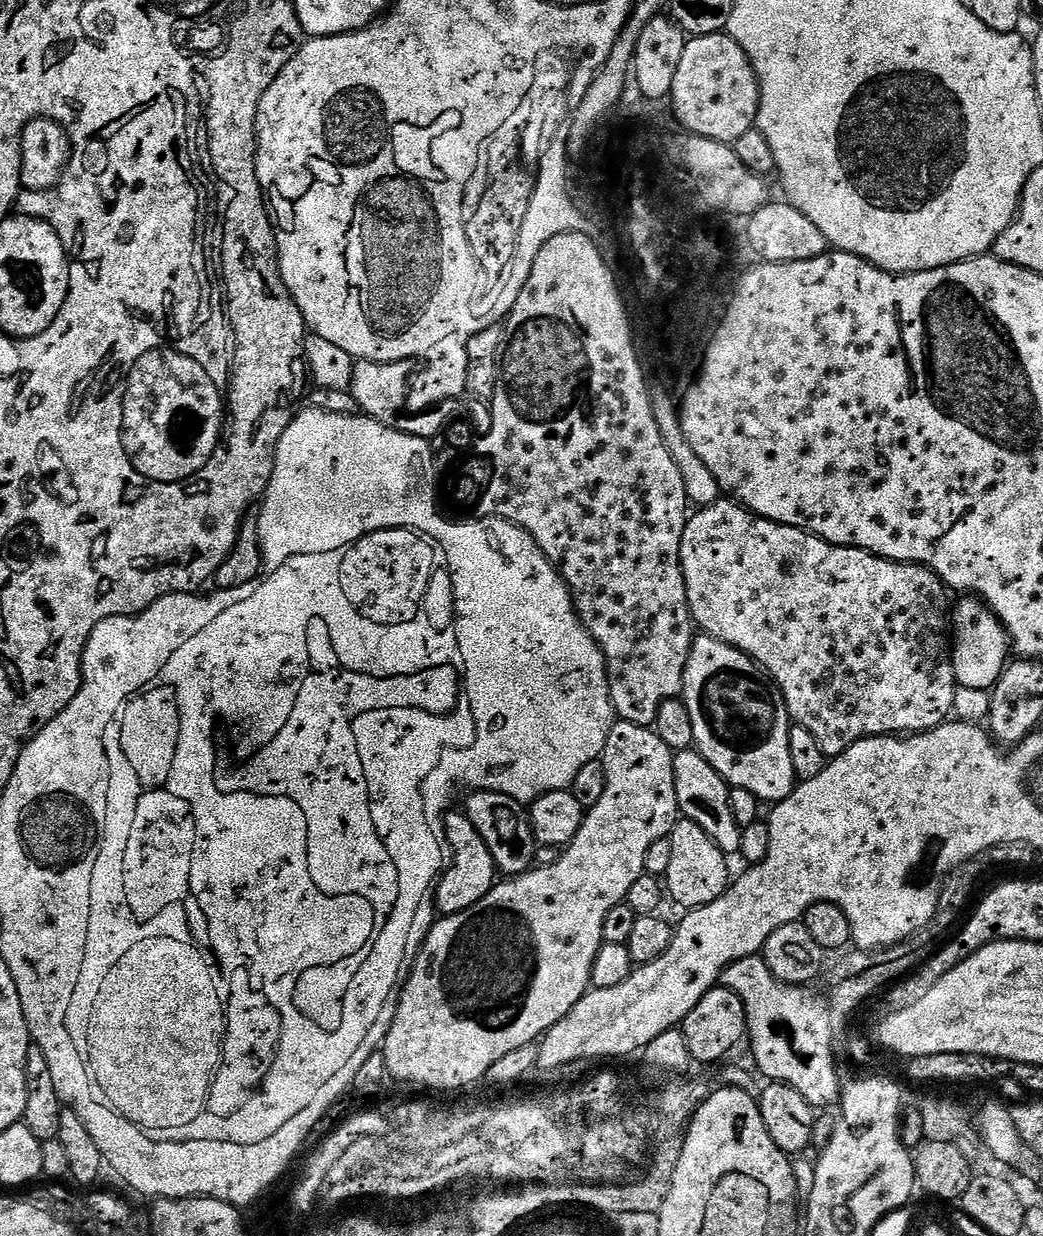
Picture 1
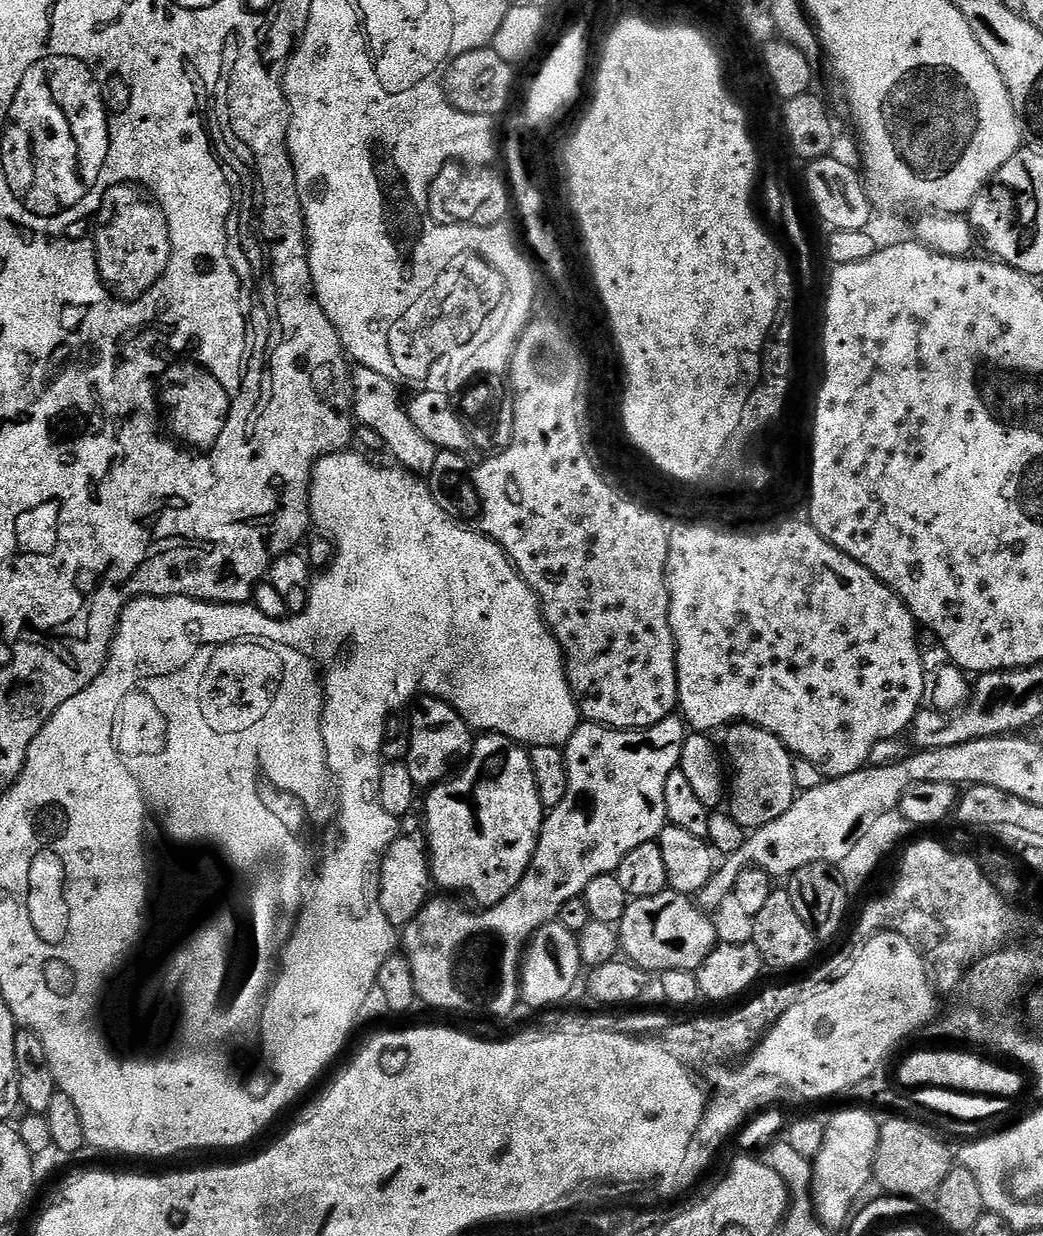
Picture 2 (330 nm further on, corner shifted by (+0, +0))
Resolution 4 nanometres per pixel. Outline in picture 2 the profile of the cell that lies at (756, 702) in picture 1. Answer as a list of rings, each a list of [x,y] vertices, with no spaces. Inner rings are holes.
[[[736,722],[723,733],[723,751],[728,751],[726,760],[732,763],[730,770],[730,814],[745,830],[755,830],[782,818],[796,801],[798,789],[794,782],[793,755],[774,734],[752,724]]]

